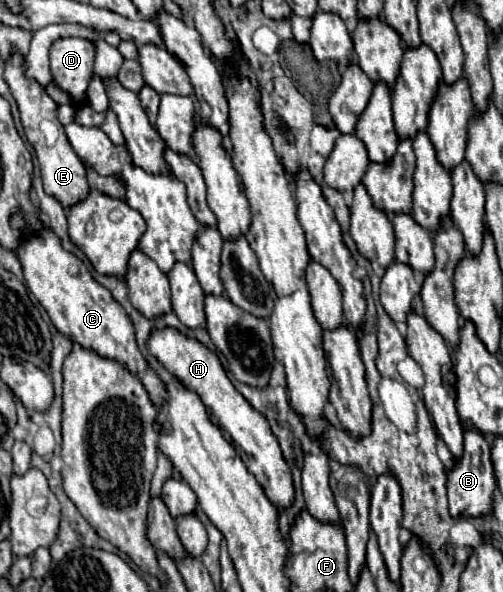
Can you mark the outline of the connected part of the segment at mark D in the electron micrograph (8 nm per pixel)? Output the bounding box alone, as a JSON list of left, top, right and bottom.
[49,38,95,108]

